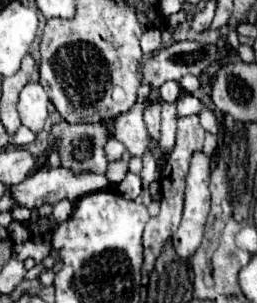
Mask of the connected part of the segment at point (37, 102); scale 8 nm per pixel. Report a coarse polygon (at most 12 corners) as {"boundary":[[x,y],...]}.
{"boundary":[[39,83],[19,95],[21,123],[35,135],[49,115],[49,97]]}

